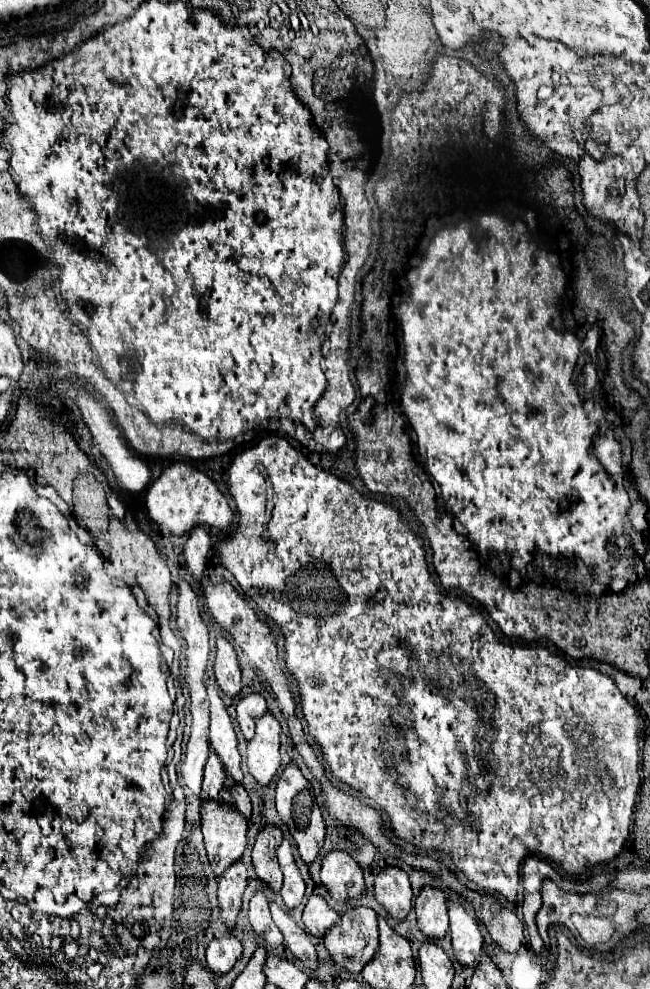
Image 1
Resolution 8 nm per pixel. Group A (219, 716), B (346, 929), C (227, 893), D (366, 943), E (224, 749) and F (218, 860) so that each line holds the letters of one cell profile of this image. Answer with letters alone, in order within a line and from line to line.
A E
B D
C
F

